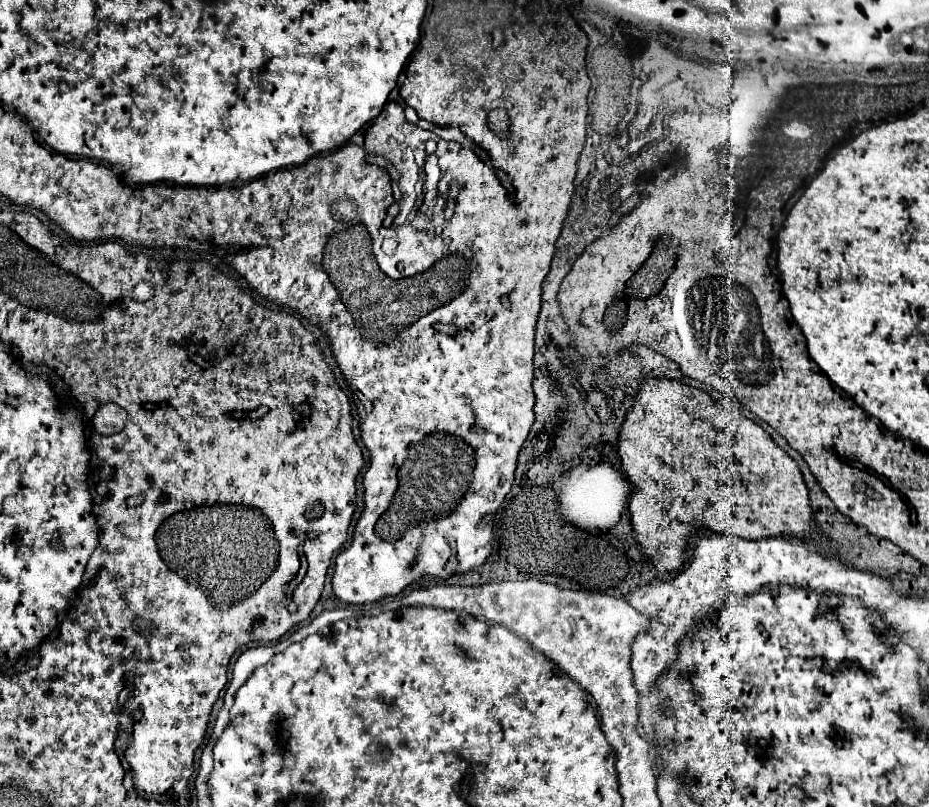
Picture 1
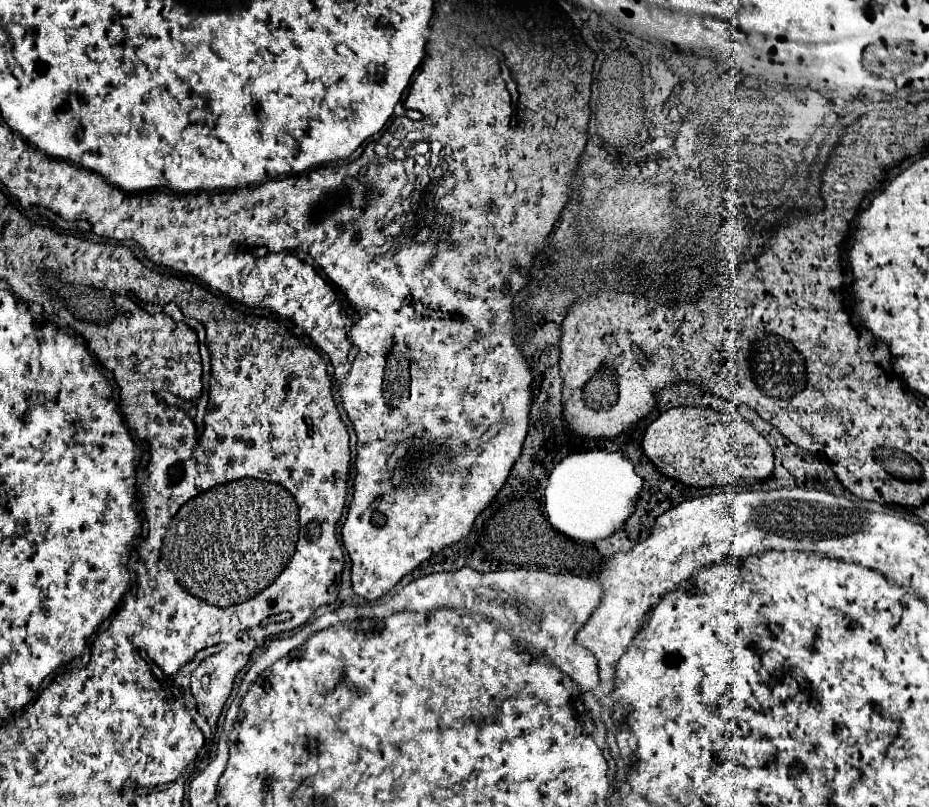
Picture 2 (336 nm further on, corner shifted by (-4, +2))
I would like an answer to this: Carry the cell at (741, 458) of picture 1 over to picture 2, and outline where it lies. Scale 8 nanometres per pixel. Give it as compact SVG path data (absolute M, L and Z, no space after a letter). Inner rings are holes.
M673 407L661 413L643 435L643 451L663 475L689 487L763 483L775 465L771 445L749 421L703 407Z

